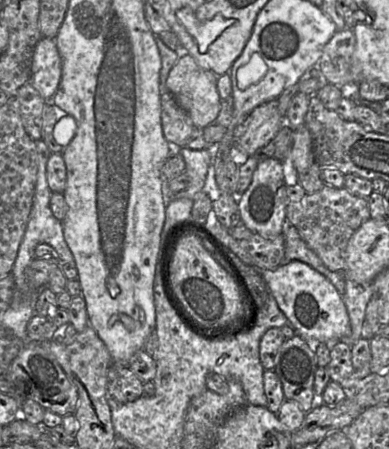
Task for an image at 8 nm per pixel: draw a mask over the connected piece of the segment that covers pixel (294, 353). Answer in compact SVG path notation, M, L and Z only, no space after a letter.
M297 334L284 341L274 371L282 382L285 398L297 401L306 413L313 409L317 369L316 351L302 336Z

